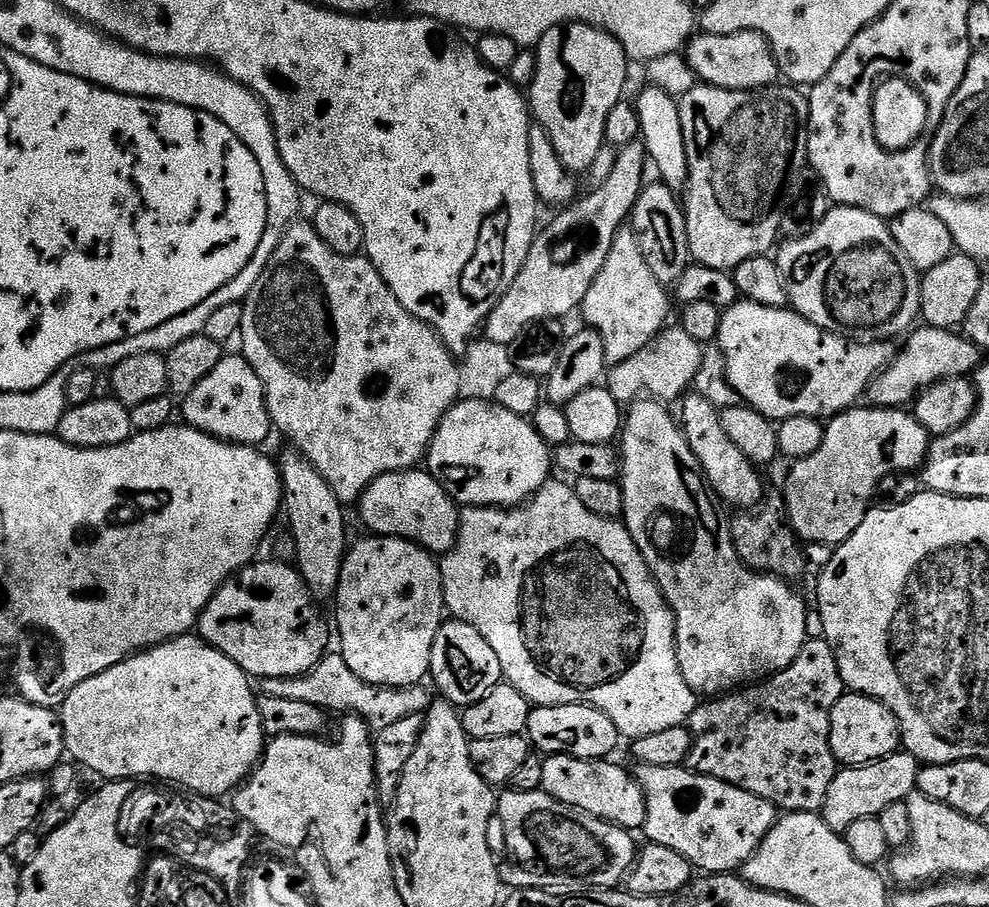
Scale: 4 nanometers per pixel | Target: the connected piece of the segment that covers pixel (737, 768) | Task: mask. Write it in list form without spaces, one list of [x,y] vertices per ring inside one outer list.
[[[809,638],[802,646],[798,658],[786,670],[775,672],[767,680],[759,681],[751,686],[745,686],[731,694],[725,694],[711,702],[697,703],[688,719],[686,727],[692,731],[692,749],[686,761],[686,767],[691,772],[697,772],[710,778],[718,778],[730,786],[738,786],[738,790],[746,790],[750,794],[758,794],[758,798],[766,798],[781,813],[815,812],[819,813],[826,802],[826,793],[830,790],[830,782],[834,782],[838,765],[834,754],[830,750],[830,714],[836,703],[845,696],[846,689],[842,682],[842,674],[838,670],[838,658],[834,658],[834,650],[823,638]]]

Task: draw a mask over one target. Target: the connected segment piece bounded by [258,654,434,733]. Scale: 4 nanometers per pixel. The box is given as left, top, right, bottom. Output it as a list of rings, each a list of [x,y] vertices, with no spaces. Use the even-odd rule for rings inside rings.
[[[338,654],[325,655],[323,661],[305,676],[266,678],[258,684],[259,691],[270,698],[291,698],[294,702],[310,702],[310,706],[318,706],[329,714],[340,712],[357,716],[366,721],[373,733],[388,729],[402,718],[424,716],[434,699],[433,693],[428,693],[424,687],[423,683],[418,683],[409,688],[387,688],[362,682]]]

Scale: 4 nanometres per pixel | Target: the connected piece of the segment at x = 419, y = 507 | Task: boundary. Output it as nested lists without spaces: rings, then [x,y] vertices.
[[[419,467],[410,468],[407,472],[391,472],[382,474],[369,488],[360,495],[358,509],[360,520],[368,527],[369,533],[378,536],[393,536],[399,540],[408,540],[433,554],[449,552],[456,545],[460,529],[461,509],[452,495],[438,483],[426,470]]]

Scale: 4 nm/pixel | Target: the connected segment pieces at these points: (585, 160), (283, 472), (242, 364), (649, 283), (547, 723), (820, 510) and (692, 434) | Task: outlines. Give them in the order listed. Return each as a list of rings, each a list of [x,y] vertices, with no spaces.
[[[593,24],[558,26],[540,39],[534,51],[538,70],[530,89],[531,115],[546,130],[562,166],[569,173],[581,174],[606,148],[606,117],[626,96],[628,55],[610,33]]]
[[[288,450],[284,457],[279,457],[280,481],[284,483],[282,512],[288,515],[290,534],[296,543],[295,567],[301,578],[308,583],[313,597],[335,597],[336,587],[342,574],[344,553],[350,547],[348,528],[344,525],[345,505],[330,490],[330,482],[318,474],[318,470],[301,452]]]
[[[226,354],[222,362],[214,366],[214,371],[206,374],[206,378],[202,378],[202,382],[198,382],[198,386],[194,386],[194,390],[183,397],[182,416],[183,412],[183,423],[187,427],[197,428],[229,444],[260,446],[274,432],[262,382],[258,374],[254,374],[254,366],[250,366],[250,362],[246,362],[240,354]]]
[[[630,230],[617,232],[606,266],[598,270],[598,278],[594,278],[594,286],[586,290],[582,305],[583,323],[602,338],[609,365],[615,366],[626,362],[626,358],[634,358],[638,350],[664,331],[669,323],[668,296],[670,300],[669,289],[650,274],[650,266],[646,266],[646,258],[642,258],[642,250],[638,250],[638,238]]]
[[[541,704],[533,707],[528,714],[526,735],[533,749],[545,757],[573,756],[583,760],[602,760],[611,757],[611,752],[622,743],[618,726],[614,726],[602,710],[589,704]]]
[[[853,406],[827,421],[822,446],[818,446],[818,450],[814,450],[810,458],[797,460],[791,465],[792,473],[788,476],[788,485],[782,489],[787,523],[791,524],[801,541],[809,545],[844,544],[846,538],[854,534],[858,526],[862,526],[862,518],[866,518],[869,508],[873,507],[873,497],[882,478],[895,472],[915,473],[928,457],[930,437],[911,411],[875,406],[860,407]]]
[[[695,390],[689,391],[683,397],[680,406],[678,423],[684,430],[684,437],[690,450],[694,450],[694,458],[698,458],[702,466],[704,477],[708,480],[708,487],[720,497],[725,505],[733,504],[734,507],[740,508],[736,510],[755,509],[765,499],[764,484],[756,473],[759,472],[757,465],[749,462],[746,454],[742,454],[742,450],[738,450],[734,442],[730,442],[730,437],[726,435],[726,430],[722,427],[721,409],[715,408]]]

